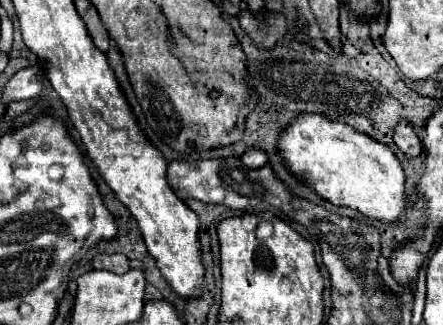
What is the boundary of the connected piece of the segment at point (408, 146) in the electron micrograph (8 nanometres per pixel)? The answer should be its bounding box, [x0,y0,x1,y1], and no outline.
[393,119,423,157]

